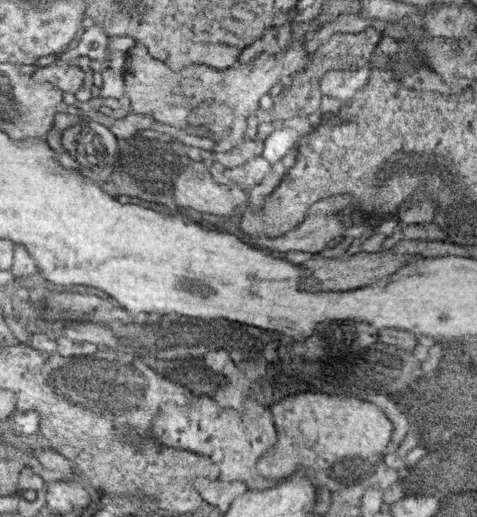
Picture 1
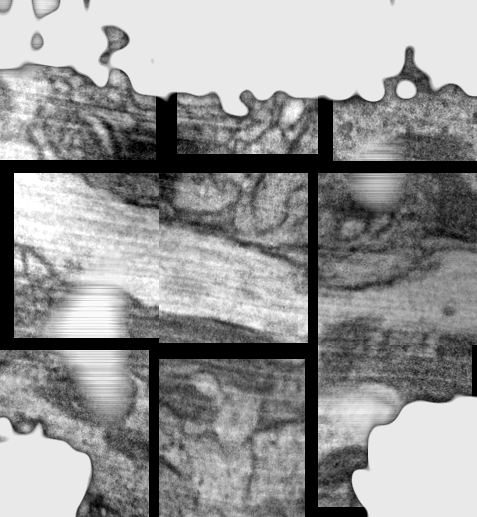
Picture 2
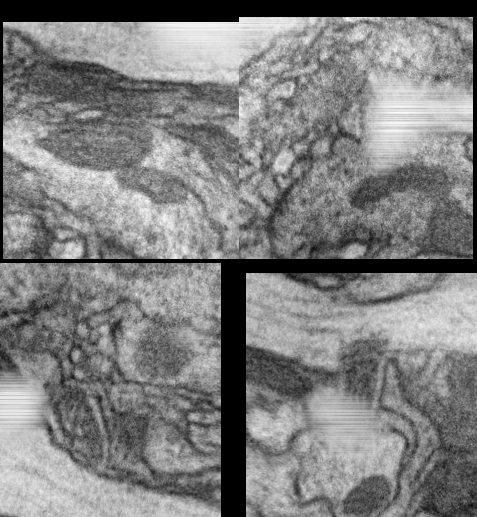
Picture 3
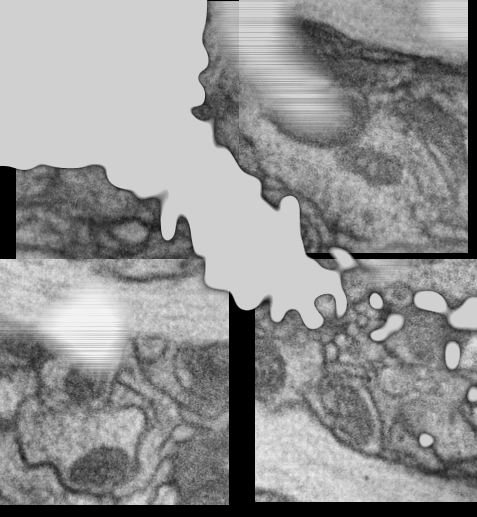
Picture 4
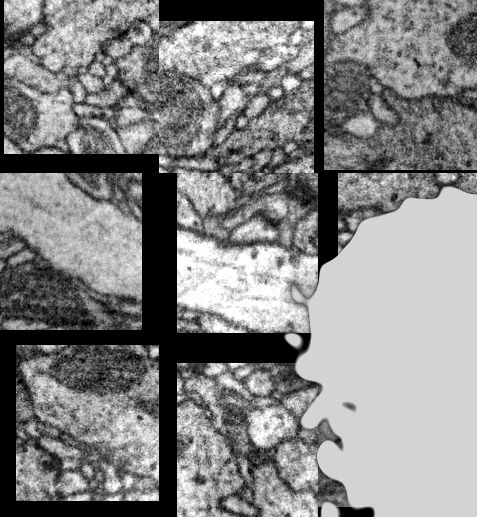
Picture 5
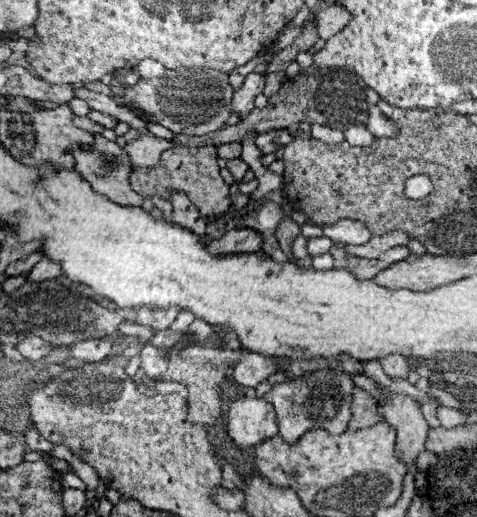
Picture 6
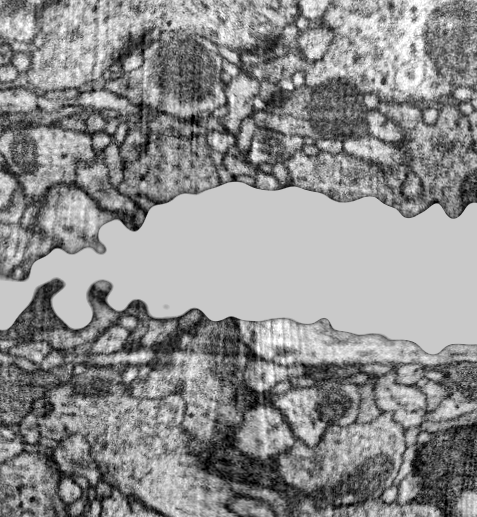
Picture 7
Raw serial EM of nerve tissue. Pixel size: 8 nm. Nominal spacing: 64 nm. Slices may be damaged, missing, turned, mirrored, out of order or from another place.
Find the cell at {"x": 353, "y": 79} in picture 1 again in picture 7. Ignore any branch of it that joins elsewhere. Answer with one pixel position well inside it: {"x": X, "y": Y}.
{"x": 382, "y": 128}

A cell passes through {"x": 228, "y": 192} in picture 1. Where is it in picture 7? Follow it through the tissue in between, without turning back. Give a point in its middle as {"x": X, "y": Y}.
{"x": 173, "y": 171}

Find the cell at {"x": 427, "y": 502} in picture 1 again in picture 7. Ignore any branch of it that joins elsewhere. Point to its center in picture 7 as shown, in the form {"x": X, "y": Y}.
{"x": 411, "y": 486}

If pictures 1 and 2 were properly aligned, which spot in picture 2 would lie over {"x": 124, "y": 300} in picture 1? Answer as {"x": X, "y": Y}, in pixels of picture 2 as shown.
{"x": 137, "y": 297}

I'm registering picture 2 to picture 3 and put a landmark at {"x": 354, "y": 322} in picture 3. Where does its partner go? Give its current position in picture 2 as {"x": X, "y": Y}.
{"x": 340, "y": 305}

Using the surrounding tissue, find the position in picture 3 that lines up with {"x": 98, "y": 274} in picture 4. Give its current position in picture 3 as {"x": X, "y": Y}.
{"x": 354, "y": 301}

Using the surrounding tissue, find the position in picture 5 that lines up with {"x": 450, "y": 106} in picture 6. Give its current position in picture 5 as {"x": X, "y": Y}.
{"x": 463, "y": 95}

